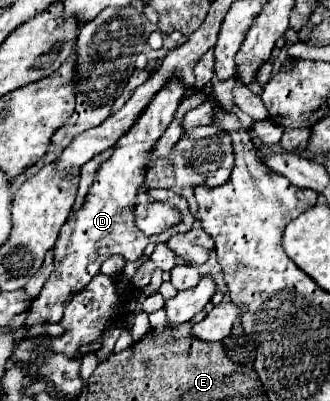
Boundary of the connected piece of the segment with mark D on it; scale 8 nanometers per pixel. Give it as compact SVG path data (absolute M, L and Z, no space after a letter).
M173 76L153 96L147 108L137 116L135 124L115 142L113 154L99 166L95 174L95 182L87 192L83 208L73 216L69 216L55 242L55 270L49 276L37 300L33 300L29 308L25 324L31 330L27 336L41 336L45 334L43 322L61 320L63 306L67 304L67 300L89 284L89 280L99 272L103 260L107 260L113 254L121 254L125 260L137 260L143 256L145 244L151 240L145 238L145 234L135 228L133 206L137 202L137 190L145 178L147 156L155 146L155 142L159 140L159 136L171 124L183 96L185 96L183 80L179 76Z

